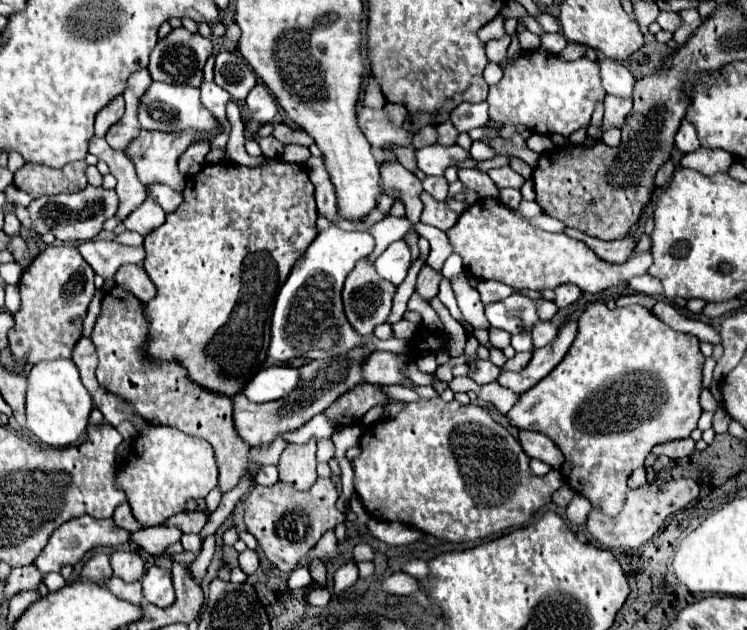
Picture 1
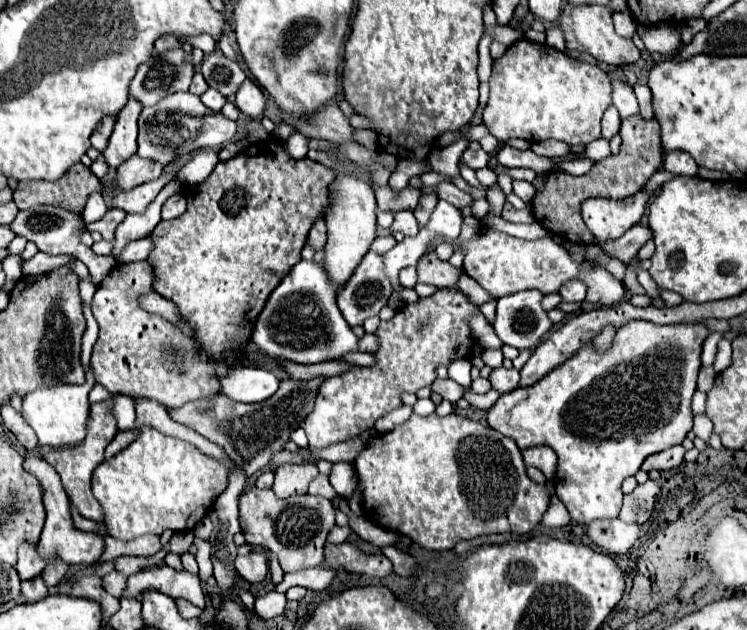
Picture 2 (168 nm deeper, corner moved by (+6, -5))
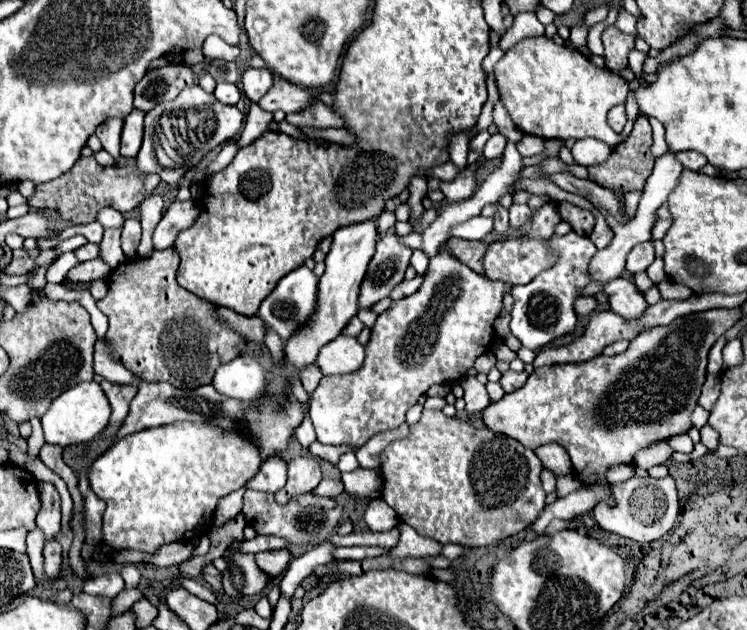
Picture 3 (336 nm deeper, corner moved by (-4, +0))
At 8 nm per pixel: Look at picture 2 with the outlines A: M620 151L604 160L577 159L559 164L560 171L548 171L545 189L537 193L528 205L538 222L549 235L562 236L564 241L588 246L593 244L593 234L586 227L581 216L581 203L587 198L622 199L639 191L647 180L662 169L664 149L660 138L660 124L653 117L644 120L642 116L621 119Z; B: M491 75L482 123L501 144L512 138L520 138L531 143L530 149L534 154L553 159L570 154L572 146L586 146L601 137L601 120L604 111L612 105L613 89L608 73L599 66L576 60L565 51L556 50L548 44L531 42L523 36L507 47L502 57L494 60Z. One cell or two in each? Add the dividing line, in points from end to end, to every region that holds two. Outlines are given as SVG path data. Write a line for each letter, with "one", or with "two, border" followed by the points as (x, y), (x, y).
A: two, border (594, 161), (582, 175), (572, 175), (566, 171), (560, 171)
B: two, border (531, 143), (543, 139), (558, 139), (570, 146)

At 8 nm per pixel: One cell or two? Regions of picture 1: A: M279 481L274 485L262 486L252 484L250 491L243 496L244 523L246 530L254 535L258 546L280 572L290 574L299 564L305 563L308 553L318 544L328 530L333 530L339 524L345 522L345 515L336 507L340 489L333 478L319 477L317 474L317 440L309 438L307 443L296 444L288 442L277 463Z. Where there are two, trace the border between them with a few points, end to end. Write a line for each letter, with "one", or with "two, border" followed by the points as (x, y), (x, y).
A: two, border (318, 475), (307, 489), (297, 489), (290, 483), (284, 483), (279, 480)

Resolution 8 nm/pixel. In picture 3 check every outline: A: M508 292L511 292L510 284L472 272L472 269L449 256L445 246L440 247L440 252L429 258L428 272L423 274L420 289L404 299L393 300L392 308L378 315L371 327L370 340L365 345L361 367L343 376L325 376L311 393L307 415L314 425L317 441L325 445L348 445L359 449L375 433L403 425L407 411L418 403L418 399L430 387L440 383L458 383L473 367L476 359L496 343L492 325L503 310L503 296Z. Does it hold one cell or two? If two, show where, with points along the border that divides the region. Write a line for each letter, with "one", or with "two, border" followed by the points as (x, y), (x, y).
A: one

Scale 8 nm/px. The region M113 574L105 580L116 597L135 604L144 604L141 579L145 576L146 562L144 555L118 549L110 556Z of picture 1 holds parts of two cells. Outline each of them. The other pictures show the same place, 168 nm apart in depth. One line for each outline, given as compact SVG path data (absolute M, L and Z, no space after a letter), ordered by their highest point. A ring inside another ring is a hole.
M118 549L110 556L110 563L113 574L125 582L132 582L143 579L145 576L146 562L144 555Z
M112 574L109 580L105 580L105 586L109 586L116 597L135 604L144 604L141 588L141 580L125 582Z

